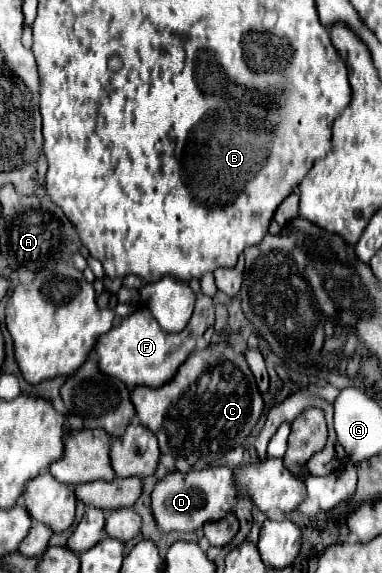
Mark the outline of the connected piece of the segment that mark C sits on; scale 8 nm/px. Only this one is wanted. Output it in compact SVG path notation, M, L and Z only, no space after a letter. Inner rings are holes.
M226 342L192 352L188 360L178 368L178 374L160 388L136 386L132 390L132 404L140 416L140 422L158 436L162 454L174 456L176 460L184 460L192 468L210 466L224 458L230 450L240 446L248 438L264 410L262 394L256 386L256 380L248 368L244 354L232 350Z

